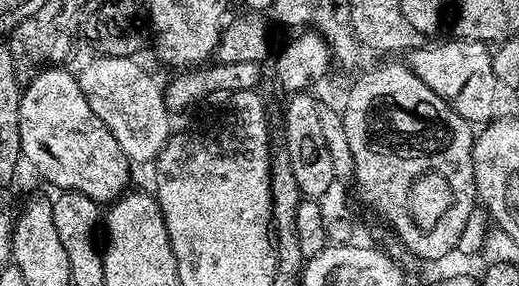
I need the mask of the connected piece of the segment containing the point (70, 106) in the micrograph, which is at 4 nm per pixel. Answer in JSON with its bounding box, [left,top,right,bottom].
[19,66,133,205]

